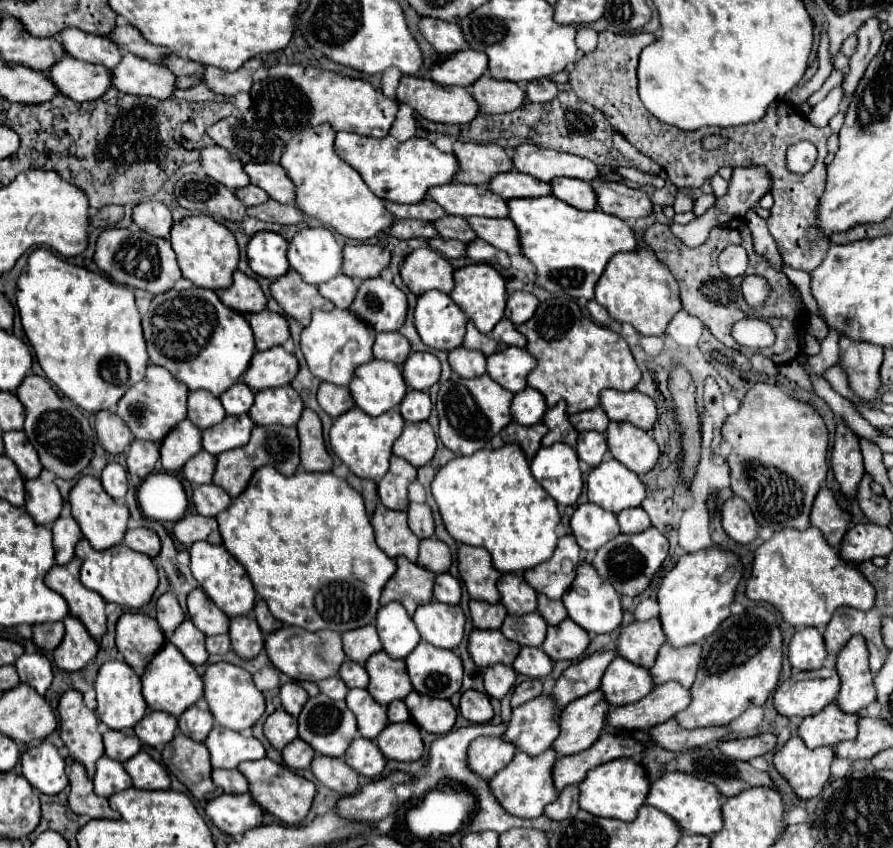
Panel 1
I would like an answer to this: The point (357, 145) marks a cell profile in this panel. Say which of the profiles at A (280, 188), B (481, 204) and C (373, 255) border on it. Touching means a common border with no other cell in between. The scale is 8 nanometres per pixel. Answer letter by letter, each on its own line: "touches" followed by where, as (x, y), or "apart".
A: apart
B: touches (439, 185)
C: apart

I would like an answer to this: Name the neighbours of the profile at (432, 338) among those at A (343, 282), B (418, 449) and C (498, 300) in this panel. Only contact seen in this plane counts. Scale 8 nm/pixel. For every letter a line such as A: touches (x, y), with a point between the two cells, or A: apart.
A: apart
B: apart
C: touches (458, 306)

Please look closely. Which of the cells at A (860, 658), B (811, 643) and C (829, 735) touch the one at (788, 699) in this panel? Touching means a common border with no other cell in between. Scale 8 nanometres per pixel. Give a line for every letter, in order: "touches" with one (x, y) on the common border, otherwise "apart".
A: touches (840, 683)
B: touches (810, 670)
C: touches (818, 712)

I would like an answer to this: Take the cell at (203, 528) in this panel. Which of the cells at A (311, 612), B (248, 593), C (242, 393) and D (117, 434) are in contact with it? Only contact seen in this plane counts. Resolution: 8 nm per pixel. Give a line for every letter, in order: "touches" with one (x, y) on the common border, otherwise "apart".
A: touches (218, 530)
B: touches (206, 541)
C: apart
D: apart

